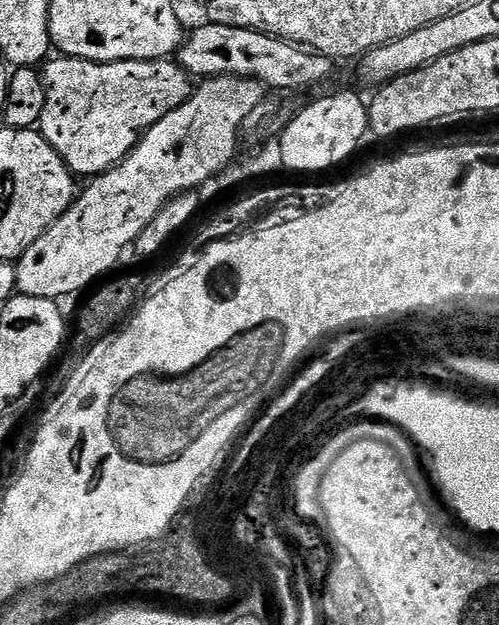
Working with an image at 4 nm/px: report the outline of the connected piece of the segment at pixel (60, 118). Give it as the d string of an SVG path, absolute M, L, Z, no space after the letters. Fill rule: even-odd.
M52 58L41 71L43 82L47 84L47 96L45 113L41 113L38 130L49 141L49 145L53 145L53 149L76 177L102 175L118 166L143 138L143 132L157 125L157 121L161 121L167 113L189 99L193 90L192 76L170 58L126 59L120 63L58 58Z

